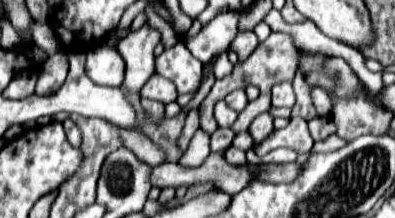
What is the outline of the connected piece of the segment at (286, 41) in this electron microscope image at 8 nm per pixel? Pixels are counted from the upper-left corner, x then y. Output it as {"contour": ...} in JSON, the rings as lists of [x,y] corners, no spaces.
{"contour":[[[271,32],[271,36],[261,42],[255,52],[245,60],[245,62],[237,62],[233,66],[233,72],[221,80],[215,82],[215,86],[211,88],[209,96],[205,98],[205,102],[201,104],[201,110],[199,110],[199,116],[201,116],[201,128],[209,134],[213,134],[217,130],[217,122],[213,122],[213,106],[217,100],[225,98],[229,92],[237,90],[237,88],[245,88],[249,84],[257,86],[261,90],[261,96],[257,100],[250,101],[247,108],[244,109],[238,116],[237,120],[232,125],[232,130],[237,134],[241,131],[248,130],[251,122],[256,116],[259,116],[261,112],[267,112],[271,108],[271,88],[279,82],[291,82],[295,72],[297,72],[297,62],[299,62],[299,50],[297,46],[293,44],[293,38],[289,34],[279,34],[279,32]]]}

